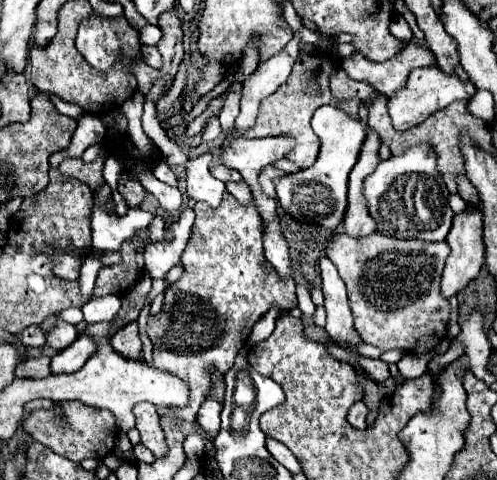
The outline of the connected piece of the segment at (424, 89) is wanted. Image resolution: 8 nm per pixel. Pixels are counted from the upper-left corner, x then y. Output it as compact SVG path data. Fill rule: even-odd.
M439 67L415 69L409 75L407 87L401 93L397 93L395 97L389 99L389 115L391 115L393 127L399 129L399 131L405 131L405 129L413 127L413 125L419 125L421 121L425 121L431 113L435 113L439 109L445 109L453 101L459 101L459 99L467 101L475 92L476 88L471 82L461 81L455 73L447 75Z

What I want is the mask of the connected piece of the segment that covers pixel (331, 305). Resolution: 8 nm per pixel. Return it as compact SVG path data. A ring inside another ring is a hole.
M319 259L319 269L323 277L323 295L325 295L325 309L327 309L327 325L325 331L331 335L335 343L349 349L361 343L357 331L353 329L353 315L347 303L345 283L337 273L337 267L327 259Z

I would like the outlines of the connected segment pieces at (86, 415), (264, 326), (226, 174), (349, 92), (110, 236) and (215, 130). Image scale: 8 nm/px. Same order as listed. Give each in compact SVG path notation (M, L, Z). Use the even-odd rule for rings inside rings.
M59 403L61 411L57 409L39 409L33 411L25 421L23 421L23 429L25 433L29 433L35 441L43 443L45 447L51 447L51 451L81 463L83 459L103 459L105 455L109 455L113 451L115 445L115 417L111 415L111 411L107 409L95 409L95 407L87 407L85 403Z
M273 307L271 311L267 311L267 315L263 315L263 319L259 319L259 323L255 323L255 327L253 327L251 335L249 335L249 343L251 343L251 345L259 343L261 339L267 339L267 337L273 333L279 311L281 311L279 307Z
M219 165L211 170L211 174L223 181L224 183L227 183L229 181L235 181L239 182L241 181L242 177L238 171L235 171L234 169L229 169L225 167L224 165Z
M339 69L335 75L331 75L331 93L335 95L335 99L355 99L357 97L363 103L367 99L377 97L373 87L369 87L367 83L349 79L349 75L343 69Z
M103 185L99 191L93 191L93 209L91 209L91 231L93 231L93 247L95 253L119 251L121 243L129 239L135 231L145 229L153 221L153 213L143 209L127 209L123 217L107 211L107 203L111 199L111 187ZM99 205L99 209L95 209Z
M213 117L213 119L209 121L205 133L201 135L201 139L203 139L203 141L213 141L213 139L217 139L219 135L221 135L221 125L219 125L219 119Z

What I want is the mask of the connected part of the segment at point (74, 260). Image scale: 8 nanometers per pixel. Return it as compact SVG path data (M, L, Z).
M63 253L57 257L57 263L55 263L55 275L61 277L61 279L69 279L69 281L75 281L79 277L79 269L83 265L87 255L71 255L71 253Z

